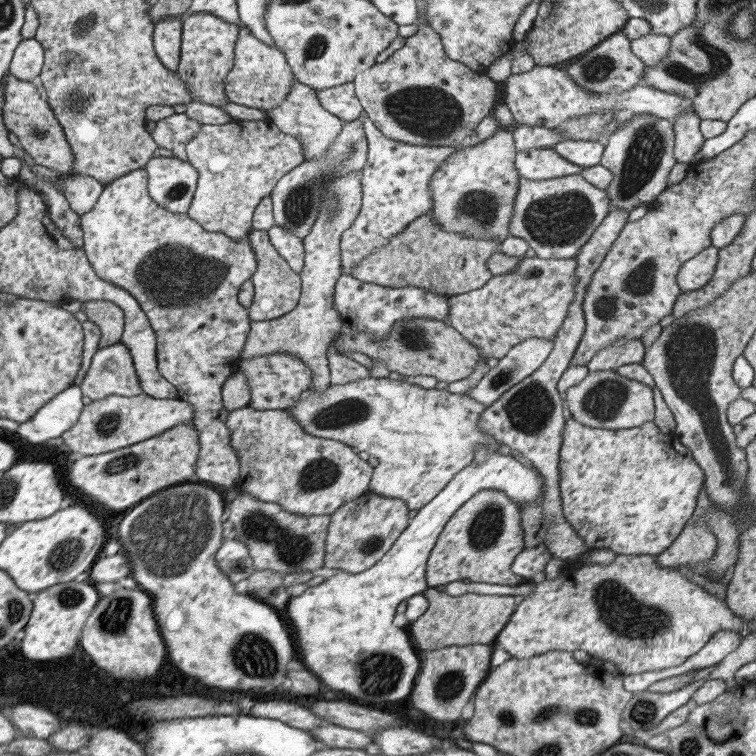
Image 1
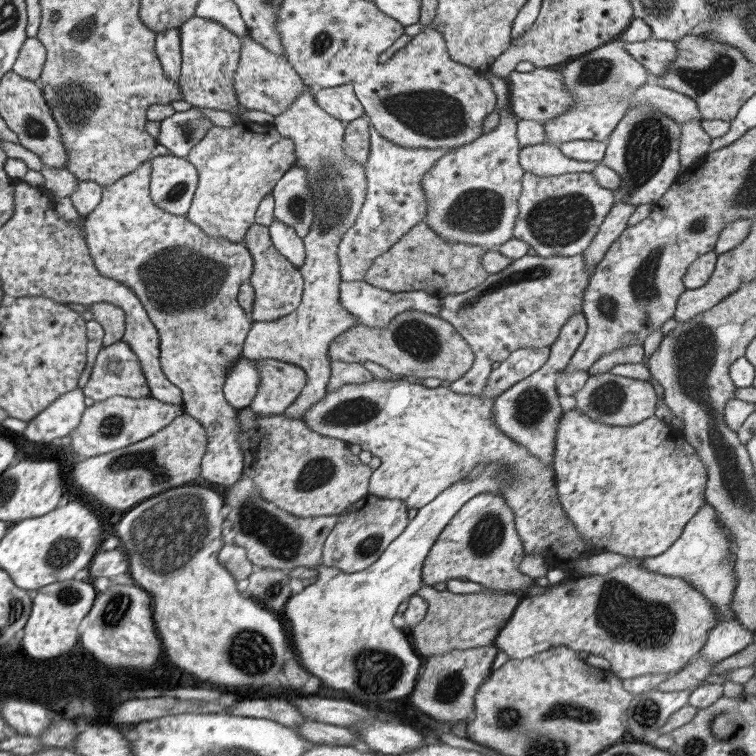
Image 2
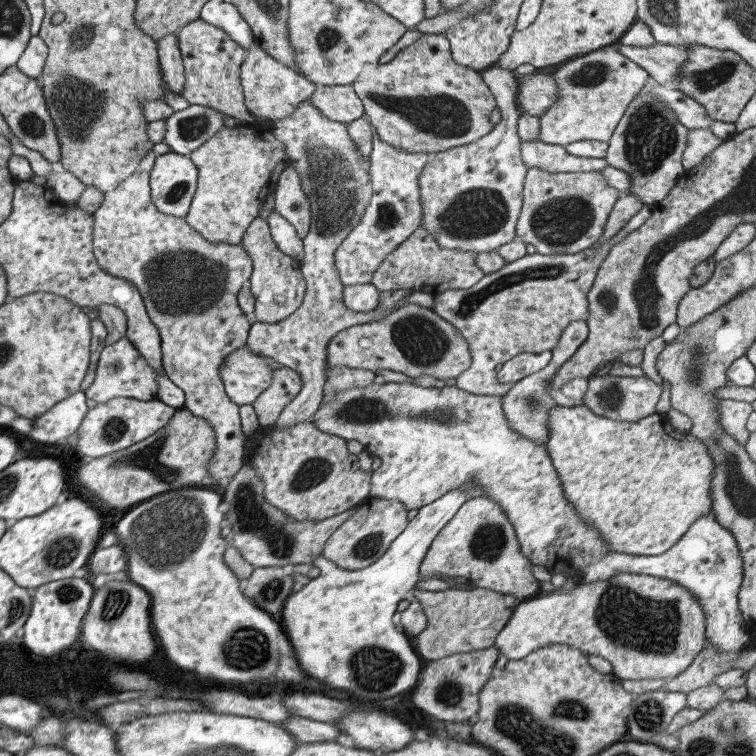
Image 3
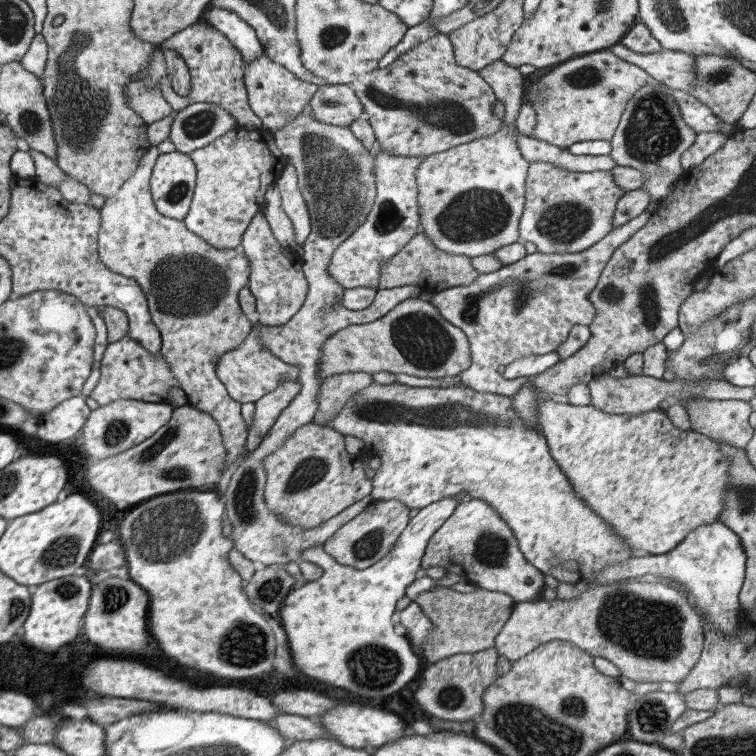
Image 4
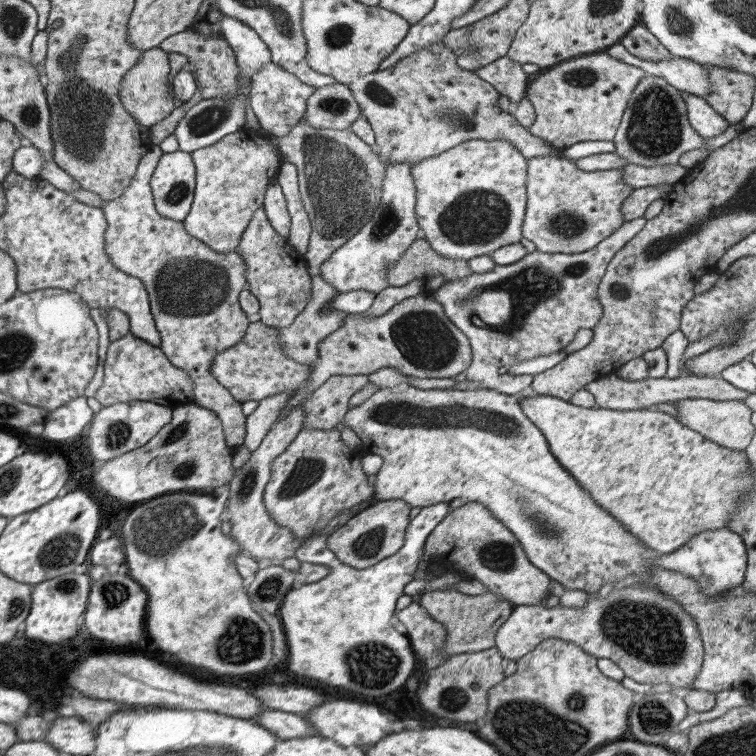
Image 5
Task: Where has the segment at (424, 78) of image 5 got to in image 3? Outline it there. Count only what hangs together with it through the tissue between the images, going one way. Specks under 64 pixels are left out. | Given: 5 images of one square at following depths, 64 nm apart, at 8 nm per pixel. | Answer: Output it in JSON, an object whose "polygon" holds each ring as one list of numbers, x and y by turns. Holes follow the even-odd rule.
{"polygon":[[422,33,419,40,403,48,387,63,377,66,371,74,359,76,353,90,364,108,372,130,393,148,405,152,441,152,466,145,492,131,494,124,489,115,496,100,487,88,483,76,473,69,457,64,450,55,448,41,443,33],[520,141,520,157,526,168,539,167,550,173,576,173,599,171,608,164,604,158,579,158,570,155,562,146,537,141]]}

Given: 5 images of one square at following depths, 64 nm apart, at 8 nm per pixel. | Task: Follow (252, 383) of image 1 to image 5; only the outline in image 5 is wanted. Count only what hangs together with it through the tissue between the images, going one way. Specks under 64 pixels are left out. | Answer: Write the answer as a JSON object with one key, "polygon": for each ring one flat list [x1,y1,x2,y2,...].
{"polygon":[[295,391,279,393,256,403,255,411,251,412,244,421,246,433,242,442,243,447,250,452,259,447,262,438,278,420,282,408,289,402,289,398,295,394]]}

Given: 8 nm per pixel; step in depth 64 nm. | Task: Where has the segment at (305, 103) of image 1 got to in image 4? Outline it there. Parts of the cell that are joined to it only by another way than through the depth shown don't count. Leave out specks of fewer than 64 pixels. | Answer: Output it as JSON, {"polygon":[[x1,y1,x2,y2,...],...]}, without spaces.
{"polygon":[[308,104,293,120,276,130,273,138,285,158,284,163,295,169,298,189,310,216,310,233,301,246,302,254,299,256,308,289,303,304,285,324,252,326,258,332,266,351,298,368,297,381,300,390,279,414,258,446,235,468,222,499,224,517,231,525,229,544,251,562,262,562,265,566,278,564,283,567,289,561,304,561,300,558,301,551,313,545,323,544,341,525,349,522,364,509,366,500,358,500,315,528,285,525,282,518,273,514,265,504,262,494,266,472,261,464,262,460,279,449,294,430,312,421,317,410,317,394,321,386,321,378,318,378,316,372,320,362,320,348,325,340,350,324,365,324,381,318,402,300,417,297,423,288,415,285,378,288,372,303,363,313,343,308,340,305,342,288,328,275,328,264,332,252,363,224,371,208,376,193,373,182,373,156,369,155,369,151,353,136,348,127,323,124,314,120]]}

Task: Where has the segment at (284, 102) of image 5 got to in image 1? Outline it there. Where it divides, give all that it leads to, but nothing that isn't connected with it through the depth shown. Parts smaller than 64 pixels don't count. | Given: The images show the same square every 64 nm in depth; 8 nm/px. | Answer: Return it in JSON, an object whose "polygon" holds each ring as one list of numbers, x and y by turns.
{"polygon":[[248,28,238,29,234,61,231,70,224,76,224,93,229,102,257,110,275,108,286,97,294,83,294,74,285,57,275,46,269,47,255,39]]}

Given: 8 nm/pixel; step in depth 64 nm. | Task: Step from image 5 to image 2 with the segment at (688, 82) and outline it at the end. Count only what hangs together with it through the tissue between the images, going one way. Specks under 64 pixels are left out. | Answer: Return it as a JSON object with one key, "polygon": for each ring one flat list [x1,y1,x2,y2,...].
{"polygon":[[649,38,643,42,625,43,625,53,632,56,653,76,661,76,673,62,675,46,671,41]]}

